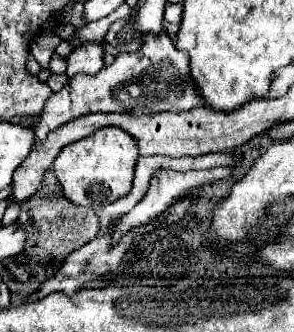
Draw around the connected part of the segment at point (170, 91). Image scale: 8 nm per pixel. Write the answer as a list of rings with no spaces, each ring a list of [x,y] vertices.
[[[161,30],[161,34],[149,32],[143,36],[137,52],[119,54],[111,66],[103,66],[95,76],[77,74],[69,78],[59,92],[53,92],[47,98],[43,112],[39,114],[39,120],[31,124],[31,130],[35,134],[35,142],[43,142],[51,126],[61,126],[93,112],[157,114],[165,110],[183,112],[205,108],[205,102],[201,102],[201,94],[197,94],[195,88],[193,78],[189,78],[189,54],[175,48],[167,30]]]

